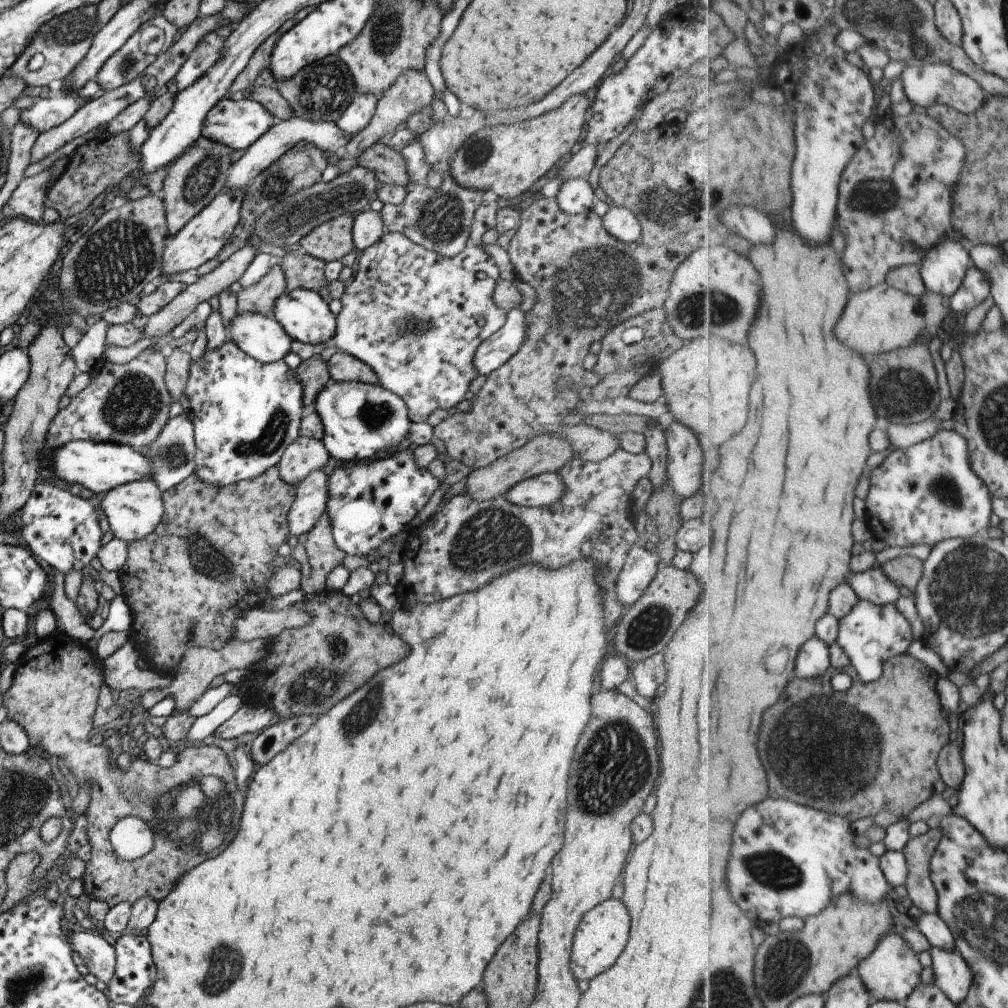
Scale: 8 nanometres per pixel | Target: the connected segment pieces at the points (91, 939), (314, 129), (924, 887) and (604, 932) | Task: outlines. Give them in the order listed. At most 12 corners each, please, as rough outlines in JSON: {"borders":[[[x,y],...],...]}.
{"borders":[[[94,929],[71,932],[72,950],[108,984],[116,964],[110,938]],[[277,121],[231,166],[228,190],[245,190],[298,142],[326,154],[352,138],[336,122]],[[946,828],[910,840],[908,896],[928,914],[940,912],[930,862]],[[620,900],[596,904],[574,932],[580,980],[614,966],[628,942]]]}

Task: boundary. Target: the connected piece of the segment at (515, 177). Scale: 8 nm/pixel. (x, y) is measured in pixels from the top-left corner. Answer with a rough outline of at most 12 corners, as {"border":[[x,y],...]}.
{"border":[[586,94],[488,126],[450,162],[460,186],[519,201],[566,154]]}

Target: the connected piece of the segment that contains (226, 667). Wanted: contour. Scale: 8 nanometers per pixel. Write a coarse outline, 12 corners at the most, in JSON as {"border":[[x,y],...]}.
{"border":[[268,641],[192,646],[164,690],[141,692],[149,711],[170,696],[178,715],[220,674],[236,675],[264,658]]}

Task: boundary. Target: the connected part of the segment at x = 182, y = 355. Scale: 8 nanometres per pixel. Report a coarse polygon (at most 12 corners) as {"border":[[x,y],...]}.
{"border":[[187,347],[166,352],[165,385],[178,401],[184,394],[190,354]]}

